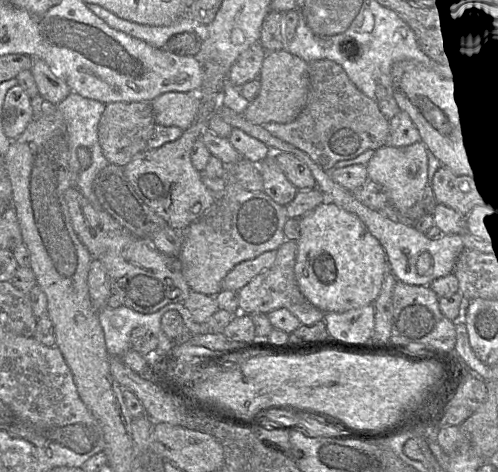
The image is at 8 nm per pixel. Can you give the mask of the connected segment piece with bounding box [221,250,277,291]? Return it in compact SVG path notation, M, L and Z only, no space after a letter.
M271 250L254 259L237 264L222 280L222 290L239 291L262 271L270 268L276 260L277 251Z

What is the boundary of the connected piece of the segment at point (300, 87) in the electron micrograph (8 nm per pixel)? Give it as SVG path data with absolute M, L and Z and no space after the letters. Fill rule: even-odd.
M287 49L267 52L263 60L260 74L259 95L250 102L242 115L256 125L275 123L290 123L303 110L309 91L308 63L300 57L291 54Z

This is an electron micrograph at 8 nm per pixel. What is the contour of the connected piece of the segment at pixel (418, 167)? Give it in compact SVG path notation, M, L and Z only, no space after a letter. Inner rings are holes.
M422 141L403 147L385 145L375 151L366 166L369 180L385 187L389 204L399 212L400 219L400 214L422 198L428 184L429 151Z

